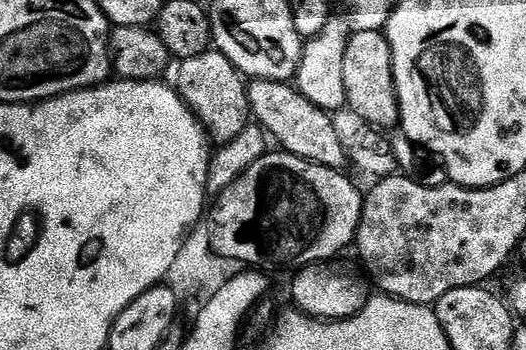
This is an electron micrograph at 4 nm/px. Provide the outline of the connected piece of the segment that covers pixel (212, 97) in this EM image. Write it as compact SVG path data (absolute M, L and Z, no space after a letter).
M217 49L200 53L200 57L181 60L177 67L176 90L195 119L202 124L202 130L207 136L218 145L230 143L234 138L240 137L245 127L252 123L248 83L242 72L237 71L232 61Z

